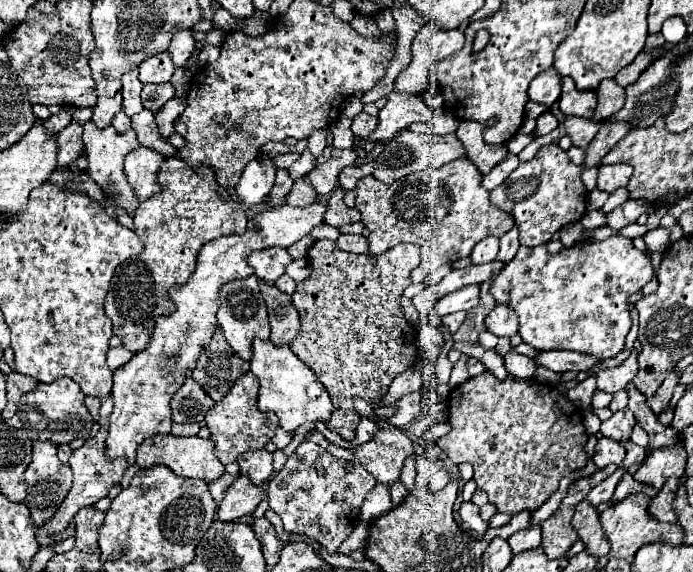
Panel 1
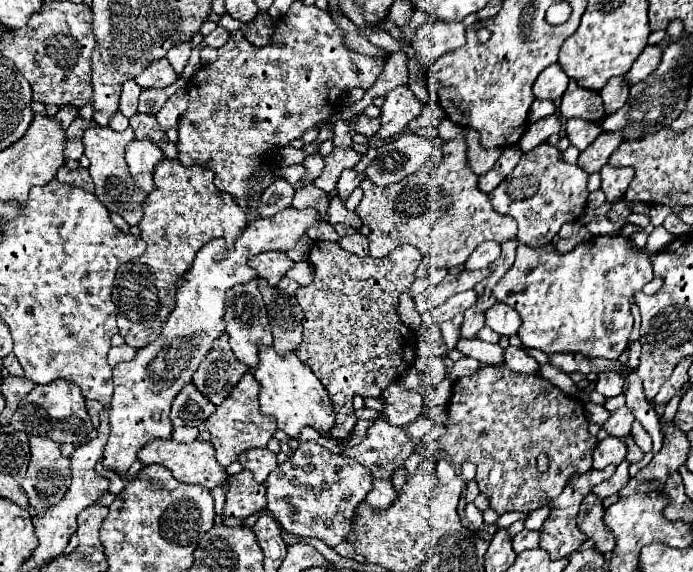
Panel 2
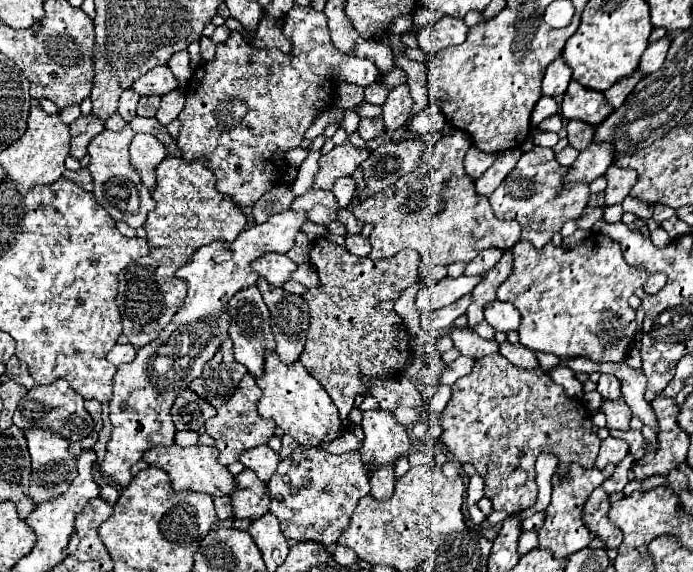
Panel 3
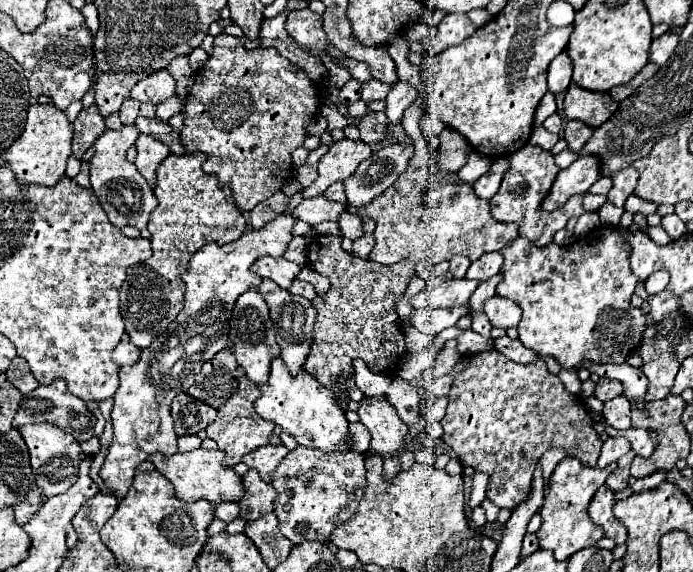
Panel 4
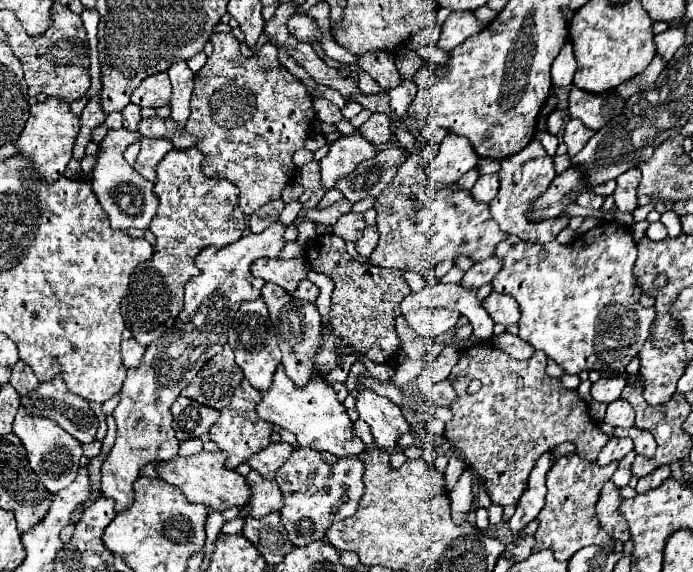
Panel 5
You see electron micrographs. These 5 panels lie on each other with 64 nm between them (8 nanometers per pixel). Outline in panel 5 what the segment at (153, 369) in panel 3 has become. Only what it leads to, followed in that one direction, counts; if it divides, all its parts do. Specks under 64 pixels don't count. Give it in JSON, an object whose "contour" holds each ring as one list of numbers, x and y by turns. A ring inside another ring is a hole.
{"contour":[[274,222,262,234,242,236,238,242,224,248,204,248,196,256,200,274,186,284,184,310,176,318,174,328,148,346,144,360,136,370,128,370,120,390,120,404,114,410,118,436,102,466,102,494,114,500,116,512,124,512,124,508,132,506,132,484,140,476,140,468,144,464,164,462,178,456,178,440,172,428,170,406,200,372,200,368,222,350,236,308,240,308,244,300,260,298,264,280,250,274,250,264,260,256,278,256,284,246,284,230,286,228,282,224]]}

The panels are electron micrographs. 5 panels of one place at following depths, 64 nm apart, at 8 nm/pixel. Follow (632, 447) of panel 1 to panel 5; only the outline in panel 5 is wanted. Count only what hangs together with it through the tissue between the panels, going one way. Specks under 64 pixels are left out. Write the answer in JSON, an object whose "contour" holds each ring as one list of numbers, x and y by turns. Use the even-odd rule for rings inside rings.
{"contour":[[636,426,632,428,614,428,614,436,628,436,634,440,634,450,636,454,640,456,646,456,646,458,652,458,652,454,656,452,656,440,650,436,650,432,646,430,640,430]]}

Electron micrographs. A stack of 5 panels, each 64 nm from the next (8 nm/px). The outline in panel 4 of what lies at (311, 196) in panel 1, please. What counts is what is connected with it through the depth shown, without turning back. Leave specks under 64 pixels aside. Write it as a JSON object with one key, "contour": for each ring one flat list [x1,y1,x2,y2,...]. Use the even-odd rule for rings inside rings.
{"contour":[[316,196,316,198,302,200,302,204,298,208,294,208,292,214,298,220,316,226,316,224,326,222,326,220,336,222,344,210,346,210,346,204,332,202,332,200,324,200,324,196]]}

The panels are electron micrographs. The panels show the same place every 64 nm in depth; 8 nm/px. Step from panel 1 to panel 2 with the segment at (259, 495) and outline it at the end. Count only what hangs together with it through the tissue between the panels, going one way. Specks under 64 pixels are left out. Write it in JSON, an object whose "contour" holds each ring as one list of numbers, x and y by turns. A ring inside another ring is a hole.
{"contour":[[242,470,230,476,230,488,226,492,224,516,248,518,266,508,266,486,252,478,252,472]]}

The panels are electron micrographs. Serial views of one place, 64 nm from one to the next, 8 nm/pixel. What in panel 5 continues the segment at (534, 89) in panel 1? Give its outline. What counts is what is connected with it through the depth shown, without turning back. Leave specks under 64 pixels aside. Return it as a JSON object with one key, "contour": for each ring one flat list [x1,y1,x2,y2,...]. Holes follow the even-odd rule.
{"contour":[[568,36,564,48,556,56,556,60,552,62,552,84,554,84,554,88,570,86,574,74,576,74,576,58,574,58,574,48,572,48,570,36]]}

